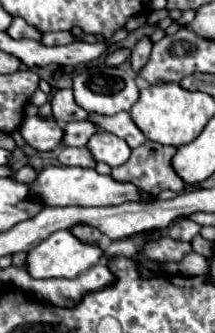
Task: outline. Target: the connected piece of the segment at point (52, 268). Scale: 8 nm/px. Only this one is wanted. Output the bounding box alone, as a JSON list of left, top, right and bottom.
[25,230,101,278]

